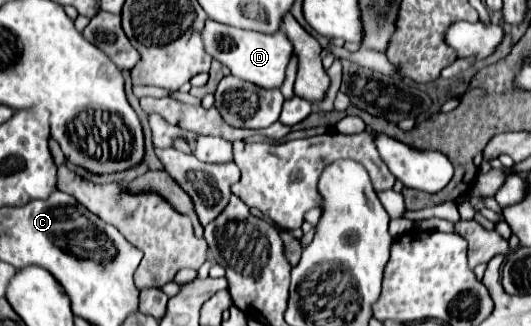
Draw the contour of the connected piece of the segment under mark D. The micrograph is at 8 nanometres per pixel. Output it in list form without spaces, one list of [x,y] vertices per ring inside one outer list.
[[[209,19],[203,29],[203,41],[205,41],[207,53],[213,59],[221,61],[225,67],[229,67],[231,75],[235,75],[243,81],[249,81],[257,87],[281,89],[281,85],[285,81],[285,69],[293,57],[293,45],[283,31],[277,31],[273,35],[263,35],[263,33],[255,33],[255,31],[235,29],[235,27]]]

